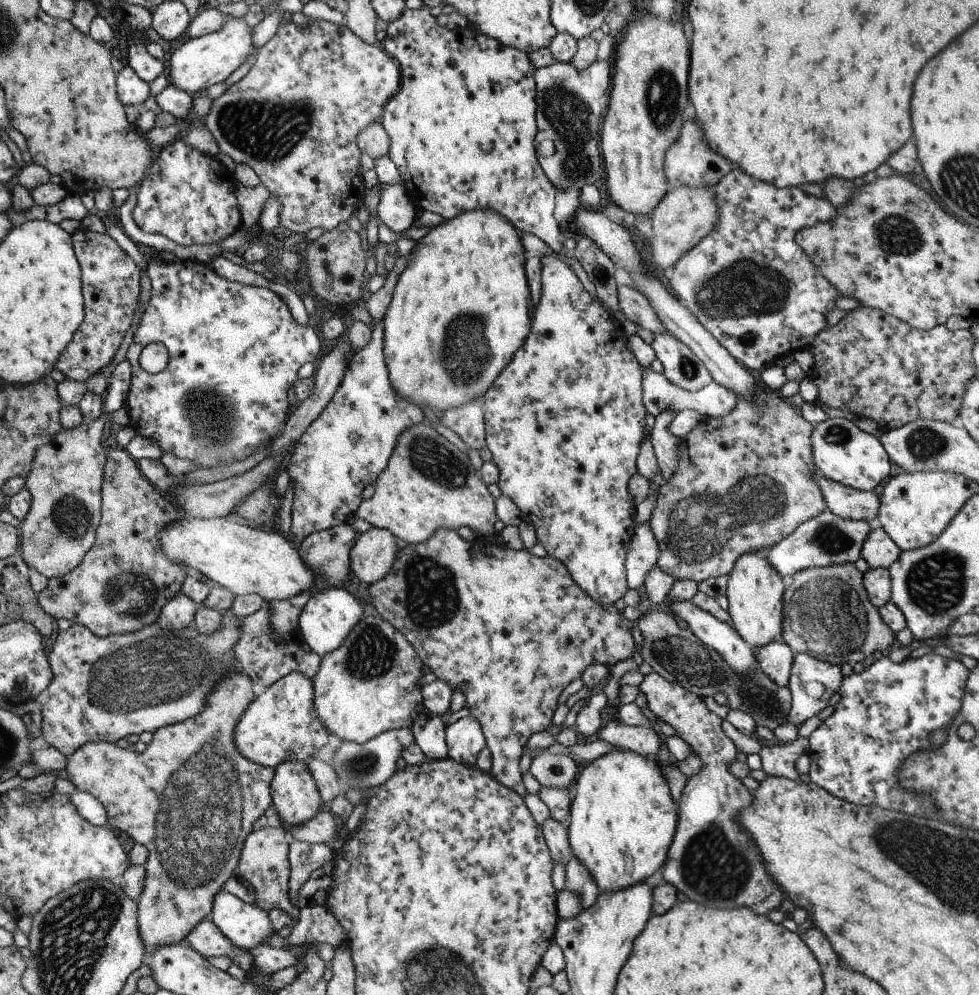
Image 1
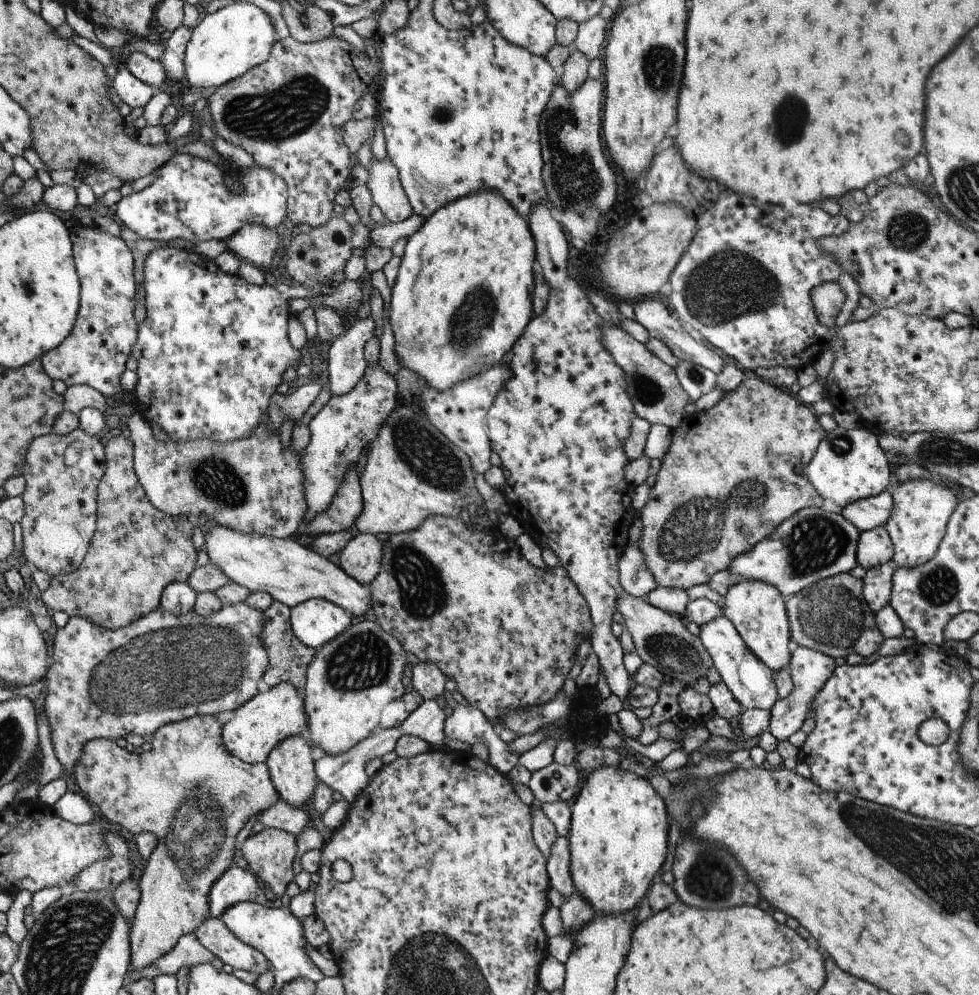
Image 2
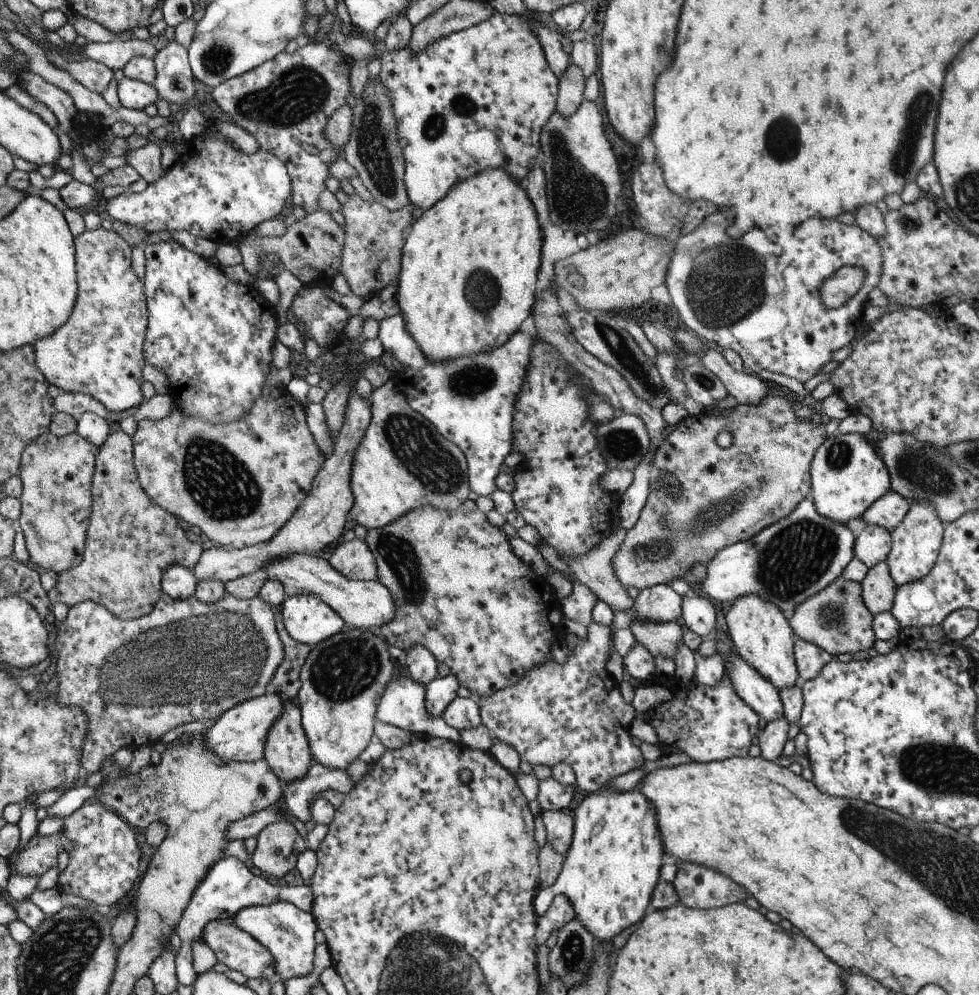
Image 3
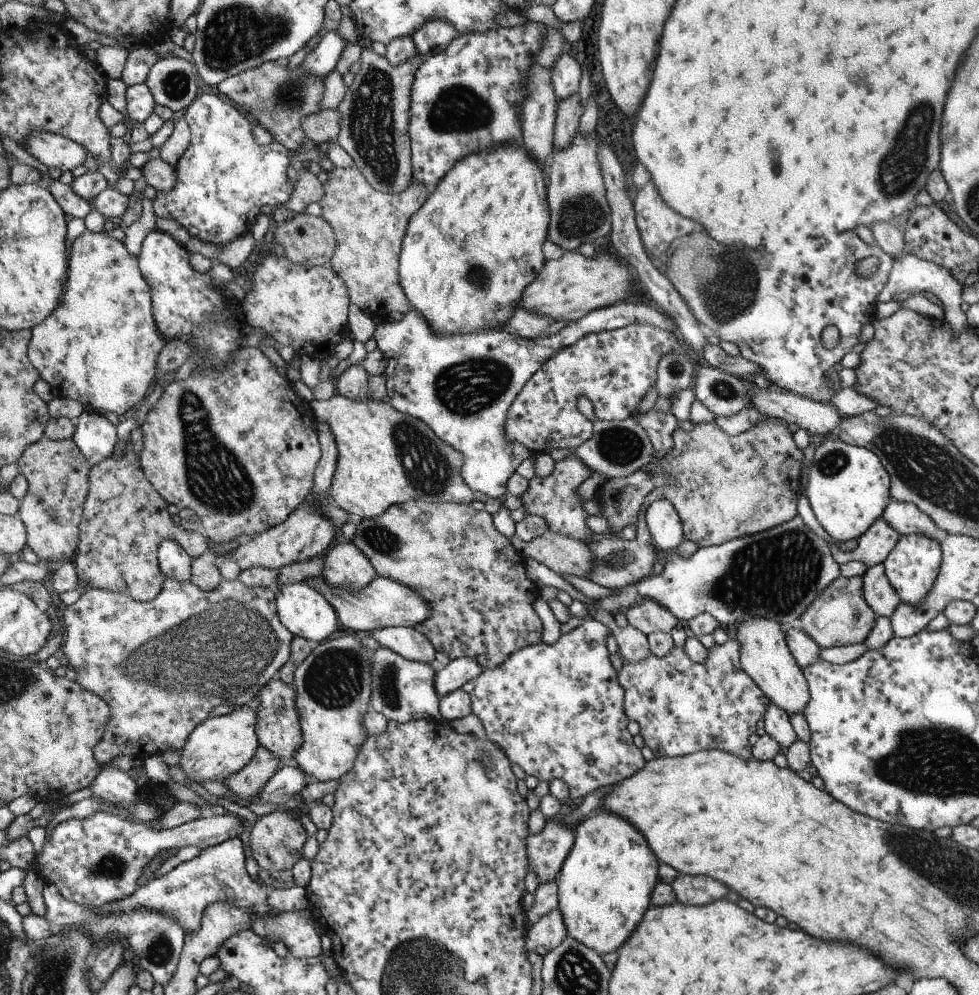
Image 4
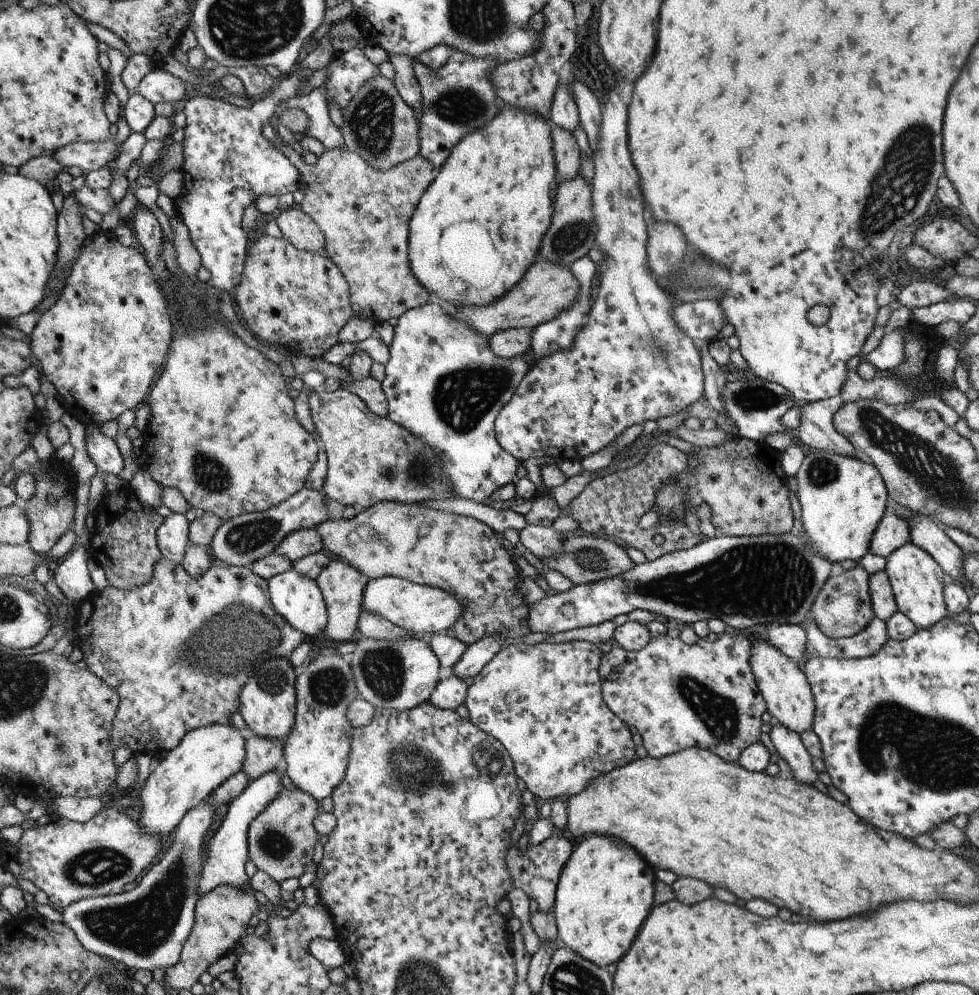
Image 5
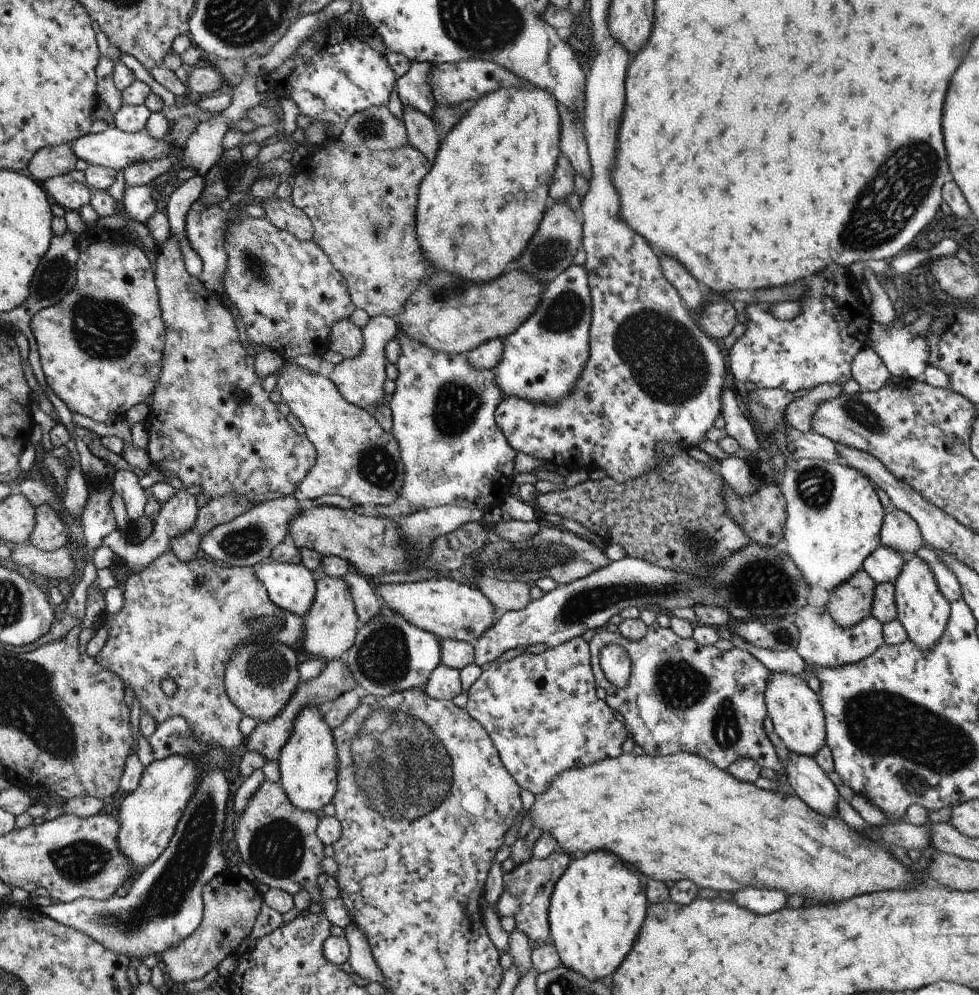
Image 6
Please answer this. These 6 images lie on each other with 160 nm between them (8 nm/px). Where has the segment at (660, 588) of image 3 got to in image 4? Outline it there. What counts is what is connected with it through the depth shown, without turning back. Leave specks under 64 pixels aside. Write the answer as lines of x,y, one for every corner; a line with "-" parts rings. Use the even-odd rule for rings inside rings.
644,599
634,604
628,610
622,610
630,625
640,629
646,636
650,632
668,632
672,628
680,627
680,620
676,618
665,606
652,599

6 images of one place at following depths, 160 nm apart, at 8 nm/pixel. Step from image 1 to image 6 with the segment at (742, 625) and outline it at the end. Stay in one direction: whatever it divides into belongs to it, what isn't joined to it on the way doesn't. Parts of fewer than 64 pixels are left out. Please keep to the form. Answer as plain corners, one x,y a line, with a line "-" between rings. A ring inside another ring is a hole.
772,672
764,697
767,716
772,721
774,732
784,742
790,753
814,758
826,746
826,720
819,695
810,689
802,676

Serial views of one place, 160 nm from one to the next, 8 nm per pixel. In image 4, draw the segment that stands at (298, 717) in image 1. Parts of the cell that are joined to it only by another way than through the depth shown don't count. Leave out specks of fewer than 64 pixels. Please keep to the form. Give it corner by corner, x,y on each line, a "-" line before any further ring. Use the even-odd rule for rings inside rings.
238,708
226,716
208,718
189,735
185,747
182,748
179,763
185,778
190,784
201,786
206,781
224,781
233,774
245,769
252,761
260,747
257,739
257,710
255,708

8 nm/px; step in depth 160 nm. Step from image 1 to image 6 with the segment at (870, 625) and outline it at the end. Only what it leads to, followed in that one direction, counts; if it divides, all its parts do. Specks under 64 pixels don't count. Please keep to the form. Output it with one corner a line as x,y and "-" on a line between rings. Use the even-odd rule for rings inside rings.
863,569
858,570
846,584
829,592
826,610
830,610
838,626
855,626
871,616
874,588
874,580

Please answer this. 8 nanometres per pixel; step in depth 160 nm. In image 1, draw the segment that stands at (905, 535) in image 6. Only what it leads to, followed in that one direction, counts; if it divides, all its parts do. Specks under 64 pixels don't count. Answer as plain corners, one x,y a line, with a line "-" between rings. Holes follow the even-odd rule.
876,524
864,541
861,557
869,564
870,570
880,567
888,569
899,560
901,551
886,531

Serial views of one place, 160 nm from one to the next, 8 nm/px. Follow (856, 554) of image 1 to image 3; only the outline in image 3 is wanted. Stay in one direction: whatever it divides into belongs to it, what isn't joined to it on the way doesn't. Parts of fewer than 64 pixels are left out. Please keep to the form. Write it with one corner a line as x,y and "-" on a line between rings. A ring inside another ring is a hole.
802,500
787,518
768,526
753,538
726,546
726,548
716,552
714,558
705,565
706,577
704,580
700,580
700,585
697,585
696,594
701,593
701,590
706,594
708,600
728,602
730,605
734,604
739,597
754,594
754,596
760,596
766,602
772,602
774,606
778,606
785,618
790,620
793,610
796,610
798,606
802,605
802,602
806,602
808,598
812,598
834,582
836,578
839,578
846,566
850,564
850,560
856,557
854,552
856,535
857,528
834,524
832,520
818,514
812,500

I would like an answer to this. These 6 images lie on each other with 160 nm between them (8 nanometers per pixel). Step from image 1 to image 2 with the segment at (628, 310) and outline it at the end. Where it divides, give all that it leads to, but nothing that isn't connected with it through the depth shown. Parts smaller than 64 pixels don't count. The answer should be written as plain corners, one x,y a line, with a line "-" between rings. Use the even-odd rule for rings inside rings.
662,297
636,300
634,312
638,320
652,338
661,340
678,360
687,360
707,369
714,374
721,372
724,360
706,343
700,344
688,332
684,332
678,320
670,314
667,302

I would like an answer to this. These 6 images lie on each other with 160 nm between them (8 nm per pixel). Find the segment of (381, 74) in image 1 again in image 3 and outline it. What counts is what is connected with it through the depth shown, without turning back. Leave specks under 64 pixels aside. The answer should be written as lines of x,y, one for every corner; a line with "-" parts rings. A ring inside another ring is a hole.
310,42
292,54
284,51
273,60
258,66
257,69
250,70
241,77
222,82
217,89
212,90
212,98
222,108
222,112
234,124
238,124
240,128
250,132
258,140
261,150
272,152
285,163
289,176
293,179
292,206
304,208
307,214
320,210
318,198
324,192
324,188
327,188
324,186
324,182
328,176
331,176
330,164
332,164
332,160
340,157
340,152
336,152
334,145
325,138
325,129
329,119
344,104
347,104
346,100
350,96
348,76
351,75
353,64
354,60
332,50
328,42

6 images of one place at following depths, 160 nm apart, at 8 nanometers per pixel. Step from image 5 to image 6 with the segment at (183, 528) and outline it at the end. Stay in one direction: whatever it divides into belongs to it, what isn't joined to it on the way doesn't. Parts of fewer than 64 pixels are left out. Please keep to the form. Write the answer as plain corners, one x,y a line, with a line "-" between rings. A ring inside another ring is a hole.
182,486
182,489
176,490
176,493
168,502
160,506
158,518
153,524
154,529
152,530
152,534
139,545
130,543
126,539
126,534
120,532
118,528
104,536
103,544
110,547
116,557
119,558
124,565
128,566
133,574
140,576
142,570
148,569
154,561
157,561
162,554
166,553
166,550
171,550
170,546
172,545
172,541
175,537
178,537
178,534
186,533
194,526
200,510
196,502
197,496
188,493
187,489
188,486

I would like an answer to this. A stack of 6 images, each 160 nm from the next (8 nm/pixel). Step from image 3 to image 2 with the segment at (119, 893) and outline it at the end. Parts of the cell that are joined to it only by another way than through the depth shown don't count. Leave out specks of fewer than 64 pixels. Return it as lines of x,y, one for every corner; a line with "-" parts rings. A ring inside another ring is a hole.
109,832
104,836
107,845
111,848
111,856
82,870
72,882
70,890
110,891
114,894
121,882
128,881
132,876
128,848
124,840

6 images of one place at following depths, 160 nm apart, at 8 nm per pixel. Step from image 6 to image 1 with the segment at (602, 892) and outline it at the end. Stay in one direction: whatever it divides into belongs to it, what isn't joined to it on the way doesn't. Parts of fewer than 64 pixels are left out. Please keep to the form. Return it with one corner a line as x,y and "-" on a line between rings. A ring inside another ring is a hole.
612,750
586,764
573,787
576,795
570,812
571,853
588,868
600,892
645,882
662,868
678,824
678,809
653,756

